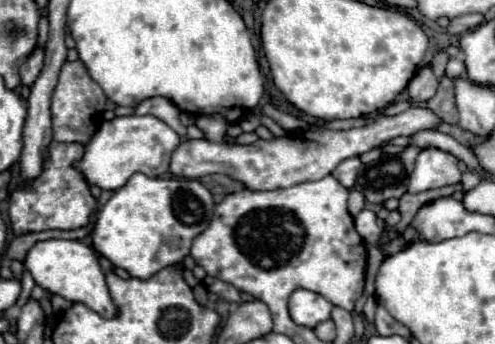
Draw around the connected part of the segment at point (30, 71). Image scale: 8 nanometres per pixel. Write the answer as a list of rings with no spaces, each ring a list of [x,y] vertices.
[[[36,46],[36,48],[32,50],[32,54],[28,56],[28,60],[20,66],[20,78],[22,78],[22,84],[30,86],[30,84],[36,80],[36,76],[40,74],[42,64],[44,64],[44,50],[42,50],[40,46]]]

